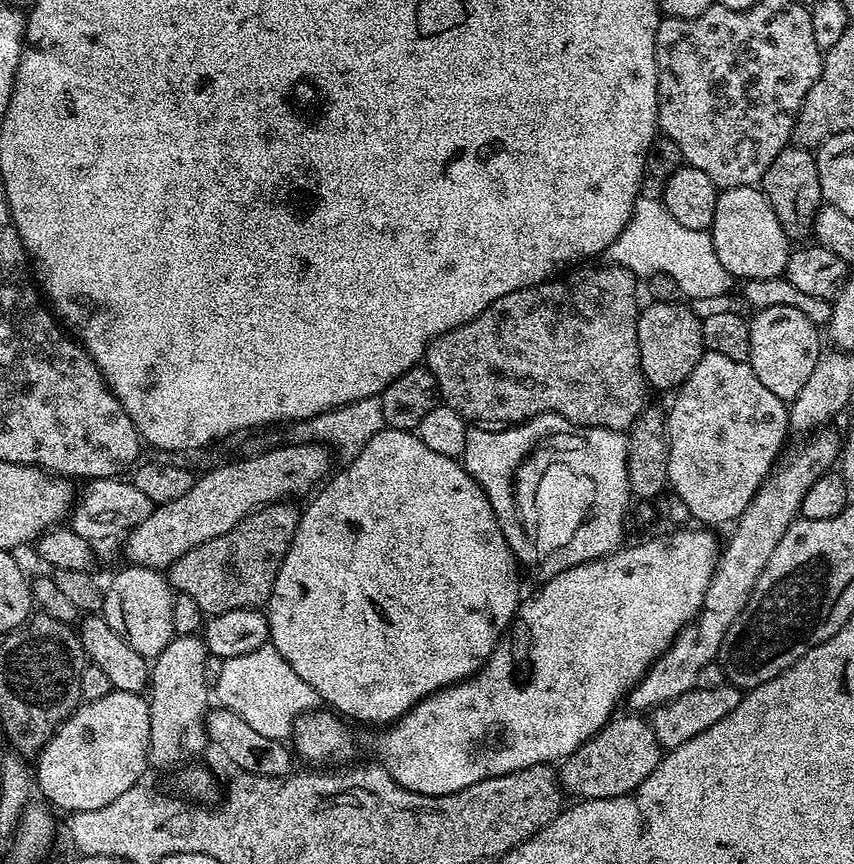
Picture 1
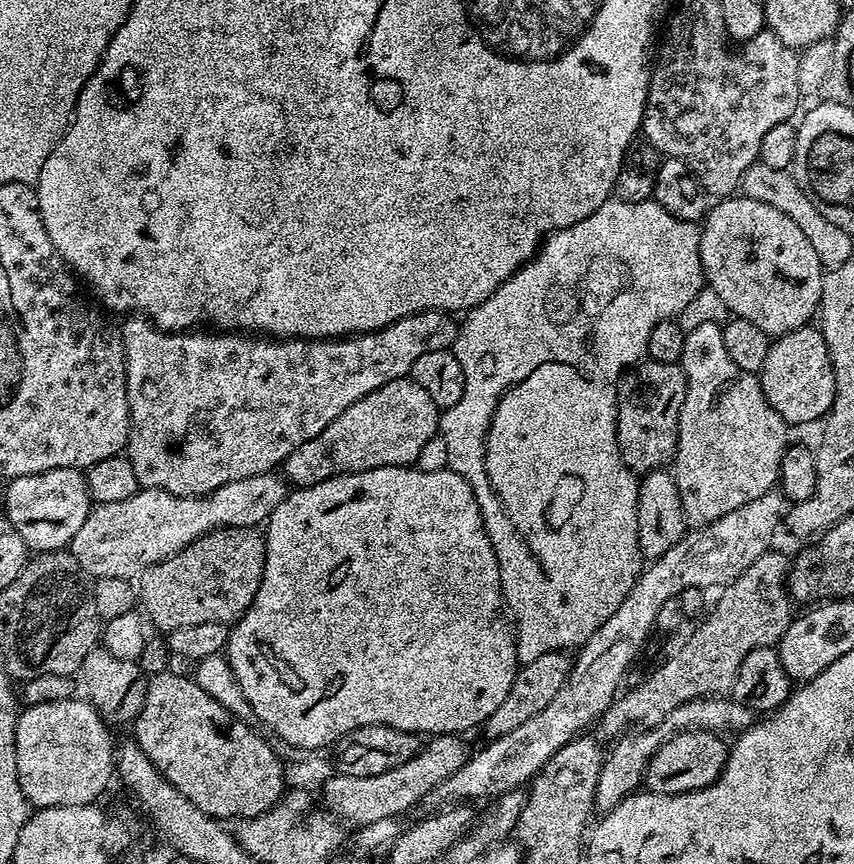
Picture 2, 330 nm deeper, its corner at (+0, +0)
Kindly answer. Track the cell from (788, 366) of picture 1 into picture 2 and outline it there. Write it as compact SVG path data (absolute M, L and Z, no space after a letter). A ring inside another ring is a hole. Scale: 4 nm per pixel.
M805 326L775 337L768 345L766 362L758 375L770 406L789 426L823 421L832 409L836 393L834 370L819 327Z

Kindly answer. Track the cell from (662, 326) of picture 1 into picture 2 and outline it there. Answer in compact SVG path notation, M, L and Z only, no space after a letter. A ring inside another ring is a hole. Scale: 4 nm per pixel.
M645 359L625 371L616 389L616 441L629 472L643 474L671 465L678 442L678 422L686 398L686 378L679 364Z

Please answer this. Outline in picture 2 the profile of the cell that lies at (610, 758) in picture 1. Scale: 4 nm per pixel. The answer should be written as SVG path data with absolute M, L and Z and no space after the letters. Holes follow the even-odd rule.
M687 728L684 732L677 732L656 751L654 758L650 758L644 772L643 787L649 792L673 796L710 786L720 777L720 771L728 761L729 745L726 740L724 744L724 740L723 735L701 728Z

